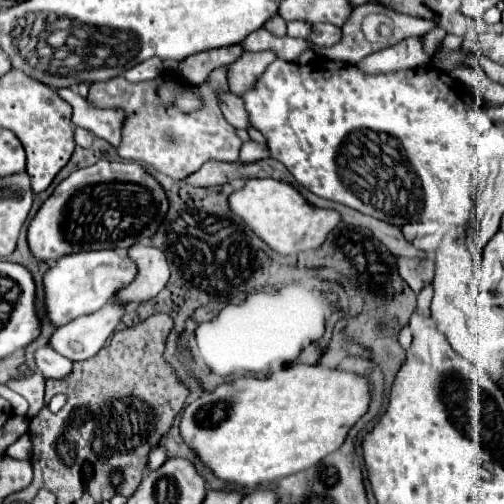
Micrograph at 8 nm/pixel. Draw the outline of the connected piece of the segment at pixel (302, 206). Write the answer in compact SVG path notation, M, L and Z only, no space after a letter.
M273 178L247 180L245 188L229 196L229 206L251 226L251 230L255 230L255 234L259 234L259 238L263 238L279 254L299 254L303 250L319 248L327 240L329 232L341 222L337 210L311 206L309 202L305 202L303 194L295 190L293 184Z

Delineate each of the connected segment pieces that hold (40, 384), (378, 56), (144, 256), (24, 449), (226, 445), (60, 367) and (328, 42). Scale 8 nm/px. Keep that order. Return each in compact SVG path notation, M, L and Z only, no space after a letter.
M27 374L17 380L9 380L7 386L29 400L29 414L35 416L43 408L43 390L45 390L45 378L41 374Z
M409 36L395 46L383 48L375 54L369 54L359 62L359 66L367 74L379 74L379 72L397 72L407 68L419 68L427 66L431 62L431 56L423 50L423 38L421 36Z
M135 244L129 248L131 258L135 258L135 264L139 268L139 274L127 290L121 290L117 294L117 302L127 302L127 306L137 306L145 300L155 298L169 280L169 262L165 254L159 248Z
M27 434L23 438L19 438L19 442L15 442L7 448L7 456L11 456L13 460L27 460L29 454L31 454L31 440Z
M295 364L293 368L277 370L265 378L241 376L217 386L211 394L203 394L199 400L185 406L181 434L197 456L211 466L217 478L243 488L257 488L273 484L289 474L303 472L339 450L349 430L367 414L371 392L373 386L367 376L319 364Z
M45 344L35 352L37 368L45 378L65 378L71 372L71 360L61 356L59 352L53 350L53 346Z
M313 24L311 26L309 40L315 46L333 46L335 42L339 42L339 38L341 38L341 28L333 24Z

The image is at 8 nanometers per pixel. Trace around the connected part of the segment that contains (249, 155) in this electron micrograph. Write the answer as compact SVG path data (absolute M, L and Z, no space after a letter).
M249 140L249 142L245 142L245 144L241 146L241 156L239 156L239 160L241 160L241 162L257 162L257 160L263 160L263 158L267 158L267 156L269 156L269 150L267 150L265 144L259 144L259 142Z

